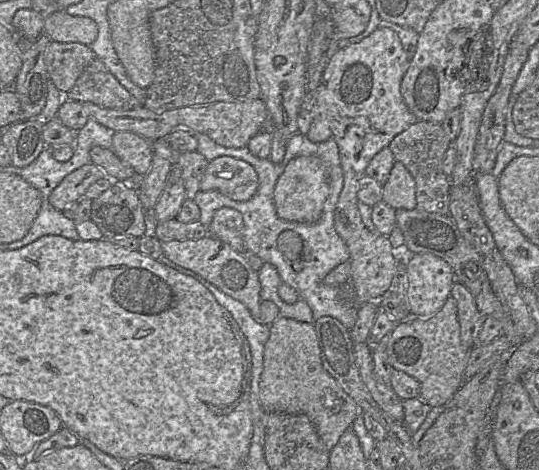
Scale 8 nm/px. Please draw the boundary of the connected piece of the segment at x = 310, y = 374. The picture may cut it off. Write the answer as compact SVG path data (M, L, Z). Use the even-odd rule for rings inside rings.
M280 316L269 326L269 330L270 336L264 347L263 371L259 382L259 399L263 410L268 414L305 414L315 426L325 448L331 451L342 434L352 428L353 422L360 414L358 405L324 369L314 324Z

